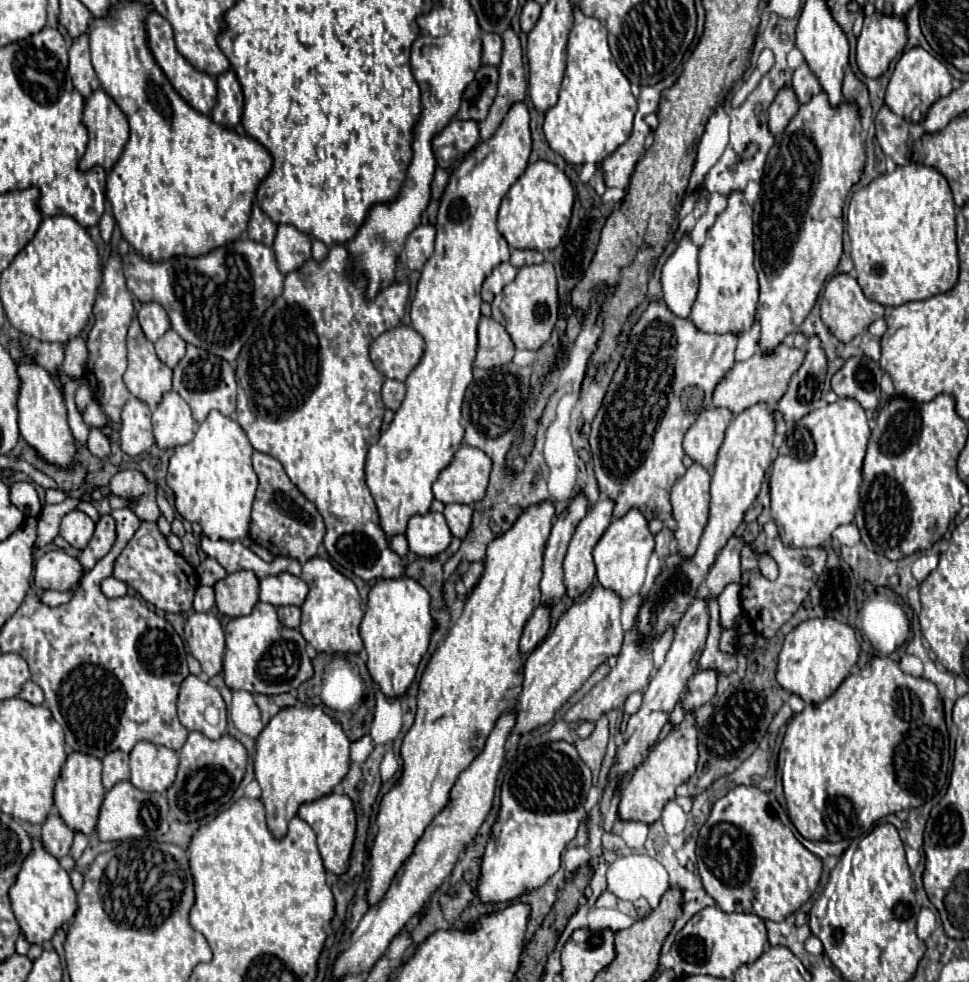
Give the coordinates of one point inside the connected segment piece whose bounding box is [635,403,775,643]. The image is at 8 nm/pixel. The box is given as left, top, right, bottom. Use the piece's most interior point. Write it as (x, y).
(745, 455)

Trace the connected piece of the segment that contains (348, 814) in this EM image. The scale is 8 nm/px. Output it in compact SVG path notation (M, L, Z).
M331 793L327 797L313 801L313 803L301 805L299 817L305 823L309 823L311 829L317 833L317 845L319 845L325 869L335 873L335 875L343 875L349 867L349 857L351 857L351 849L353 849L353 841L355 841L355 829L357 829L355 809L353 809L351 799L347 795Z

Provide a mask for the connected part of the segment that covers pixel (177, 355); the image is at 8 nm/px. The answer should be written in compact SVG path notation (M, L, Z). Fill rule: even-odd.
M169 329L157 343L155 343L155 351L157 357L167 365L167 367L175 367L183 357L185 357L185 347L187 343L173 331ZM169 333L169 335L167 335Z

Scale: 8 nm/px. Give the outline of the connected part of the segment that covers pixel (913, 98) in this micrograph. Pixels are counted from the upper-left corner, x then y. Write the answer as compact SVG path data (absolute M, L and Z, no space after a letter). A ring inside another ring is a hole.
M921 47L909 49L901 55L901 59L895 65L895 71L891 75L891 81L887 85L887 93L885 93L885 105L897 113L903 119L909 119L911 111L915 107L921 107L923 113L929 111L929 107L939 101L941 97L947 97L953 91L953 77L949 75L947 67L939 58L927 53Z

